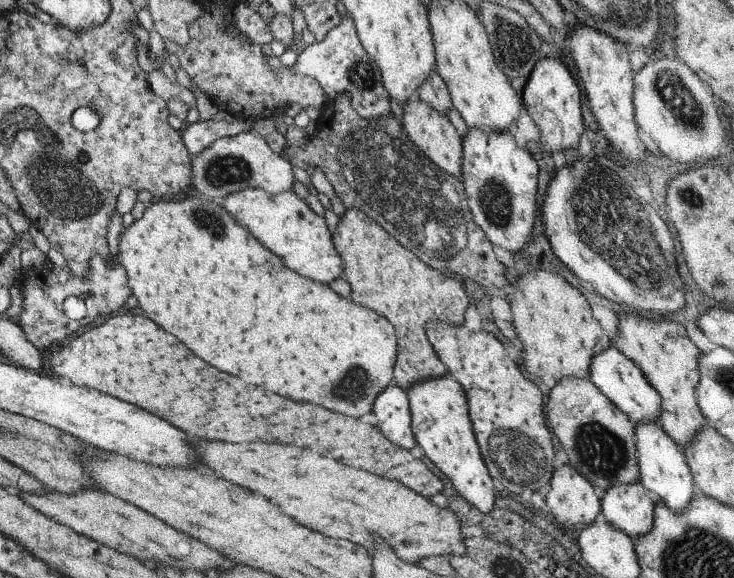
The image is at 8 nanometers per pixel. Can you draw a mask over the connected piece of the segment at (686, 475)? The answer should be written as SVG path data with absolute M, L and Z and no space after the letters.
M653 421L634 423L634 445L638 466L637 480L647 490L653 504L659 501L669 507L669 510L682 513L696 491L683 450Z

